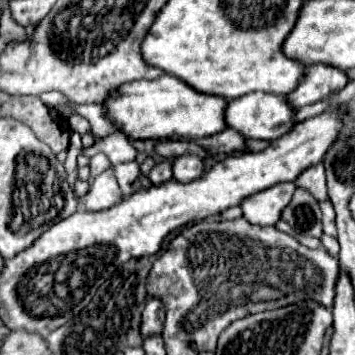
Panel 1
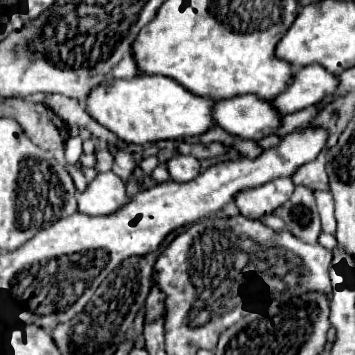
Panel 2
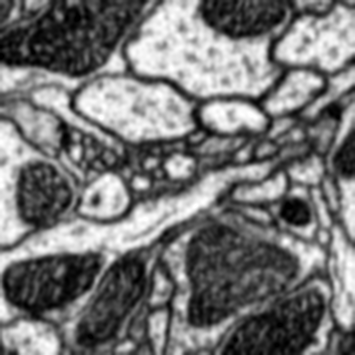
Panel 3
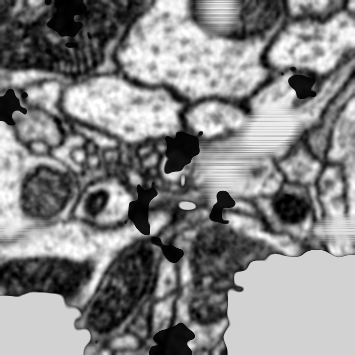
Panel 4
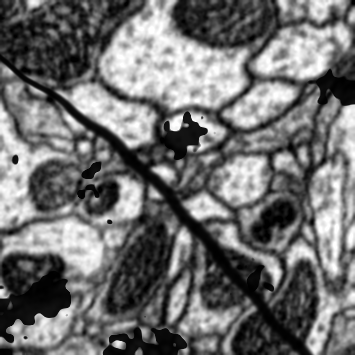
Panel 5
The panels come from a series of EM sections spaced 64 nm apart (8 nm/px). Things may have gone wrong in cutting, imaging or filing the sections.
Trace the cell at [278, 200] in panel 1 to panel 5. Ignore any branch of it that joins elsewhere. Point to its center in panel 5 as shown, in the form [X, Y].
[240, 180]

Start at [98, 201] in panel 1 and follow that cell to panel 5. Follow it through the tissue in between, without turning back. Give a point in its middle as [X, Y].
[118, 200]

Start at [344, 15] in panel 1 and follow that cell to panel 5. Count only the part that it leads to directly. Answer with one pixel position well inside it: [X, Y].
[303, 52]

